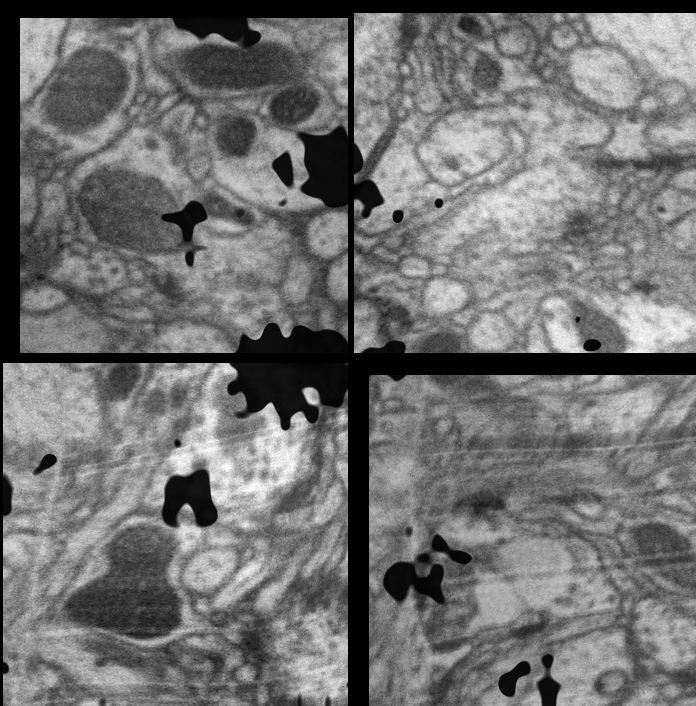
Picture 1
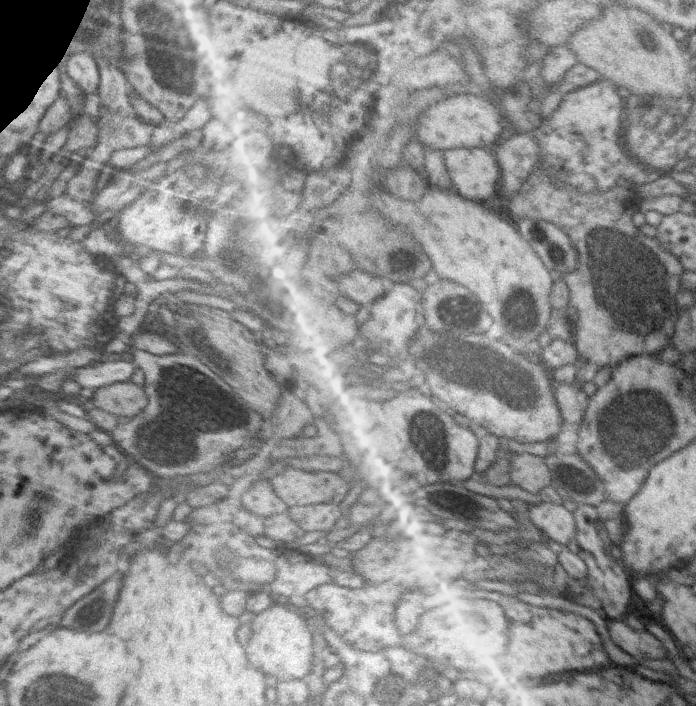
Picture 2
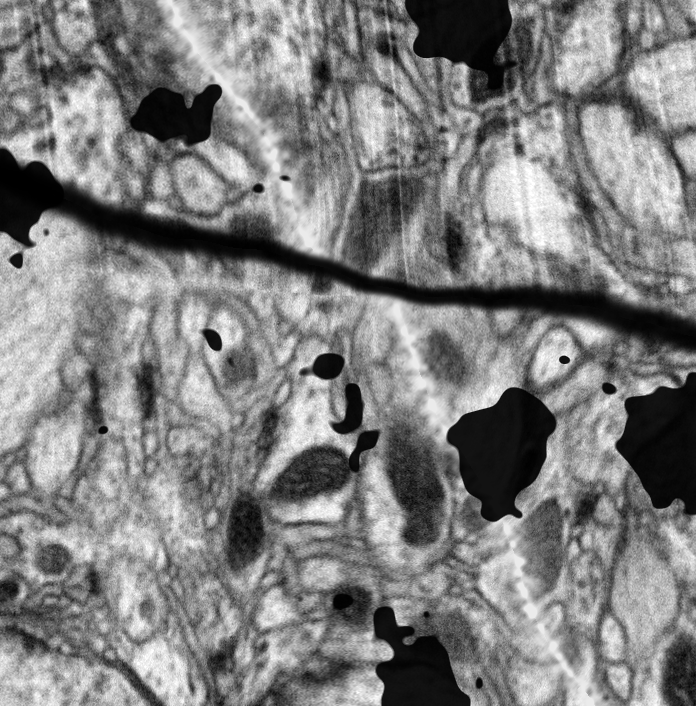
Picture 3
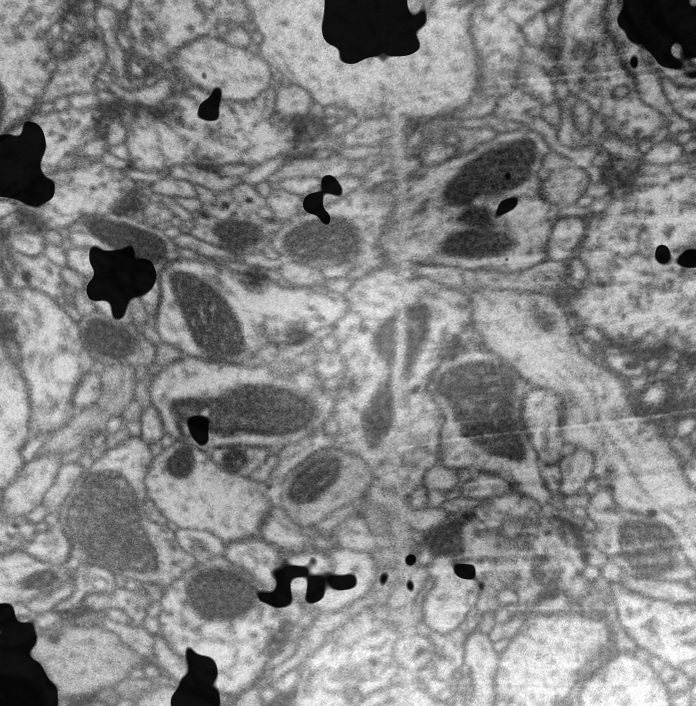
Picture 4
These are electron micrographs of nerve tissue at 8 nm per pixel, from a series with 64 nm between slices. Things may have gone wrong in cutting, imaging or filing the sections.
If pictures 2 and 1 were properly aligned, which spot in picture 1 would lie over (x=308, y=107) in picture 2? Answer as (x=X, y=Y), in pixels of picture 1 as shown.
(x=483, y=561)

